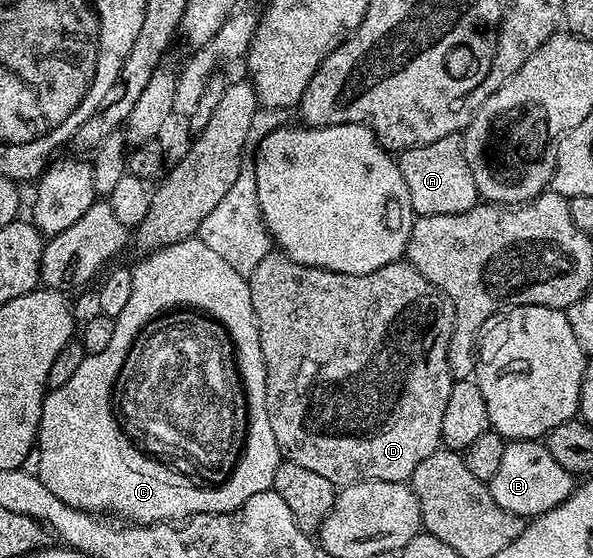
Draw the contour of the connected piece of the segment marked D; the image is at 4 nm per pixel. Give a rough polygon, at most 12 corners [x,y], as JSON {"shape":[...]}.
{"shape":[[403,259],[246,279],[281,457],[411,481],[454,302]]}

